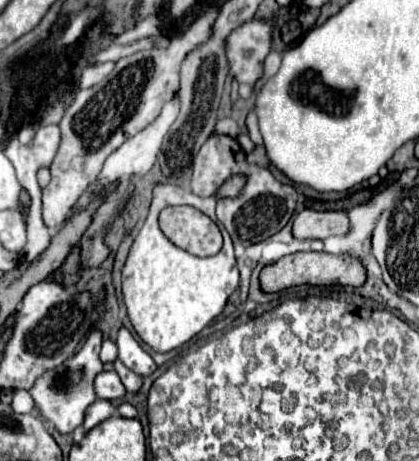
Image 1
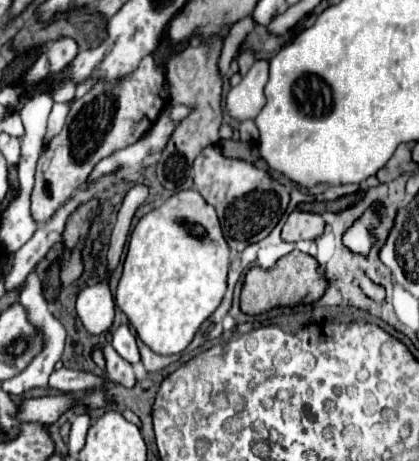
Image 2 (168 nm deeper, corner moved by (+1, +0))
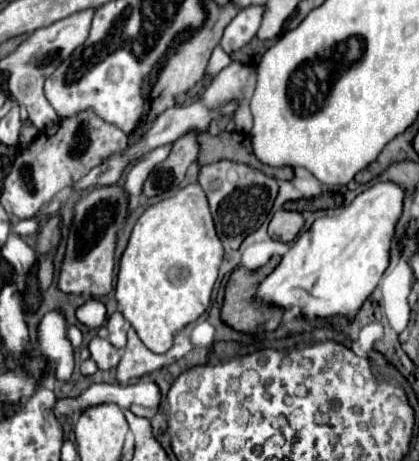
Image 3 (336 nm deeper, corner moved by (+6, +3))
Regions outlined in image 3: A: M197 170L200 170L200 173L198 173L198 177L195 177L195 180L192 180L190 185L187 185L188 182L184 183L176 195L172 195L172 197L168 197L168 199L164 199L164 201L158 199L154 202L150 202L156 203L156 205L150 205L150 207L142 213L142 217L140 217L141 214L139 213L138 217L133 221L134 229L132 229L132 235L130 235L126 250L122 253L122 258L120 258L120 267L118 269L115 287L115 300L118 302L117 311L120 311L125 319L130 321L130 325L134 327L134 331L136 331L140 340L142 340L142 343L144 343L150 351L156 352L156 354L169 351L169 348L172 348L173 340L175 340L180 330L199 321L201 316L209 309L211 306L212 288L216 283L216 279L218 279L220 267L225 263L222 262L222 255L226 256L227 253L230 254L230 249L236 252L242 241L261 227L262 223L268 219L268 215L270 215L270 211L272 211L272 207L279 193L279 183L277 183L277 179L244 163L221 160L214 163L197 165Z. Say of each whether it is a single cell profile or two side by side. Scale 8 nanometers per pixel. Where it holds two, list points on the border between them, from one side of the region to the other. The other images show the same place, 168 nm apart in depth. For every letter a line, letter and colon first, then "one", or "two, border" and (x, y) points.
A: two, border (194, 180), (205, 194), (215, 231), (226, 253)

